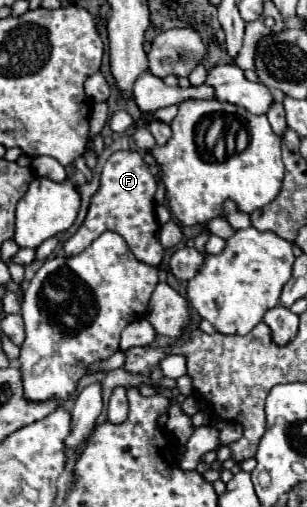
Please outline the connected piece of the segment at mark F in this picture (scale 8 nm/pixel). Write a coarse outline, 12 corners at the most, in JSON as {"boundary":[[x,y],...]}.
{"boundary":[[139,152],[111,154],[83,226],[63,246],[81,254],[111,230],[159,266],[155,176]]}

